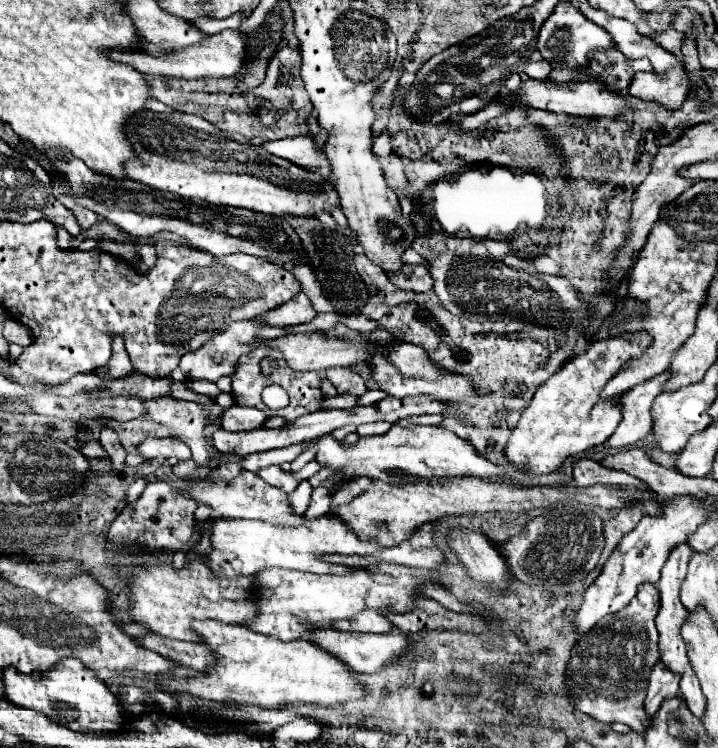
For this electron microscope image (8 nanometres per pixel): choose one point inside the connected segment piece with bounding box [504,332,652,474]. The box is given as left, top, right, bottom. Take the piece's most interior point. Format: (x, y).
(566, 416)

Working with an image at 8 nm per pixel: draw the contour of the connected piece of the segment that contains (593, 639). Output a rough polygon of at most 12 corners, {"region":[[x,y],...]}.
{"region":[[658,590],[578,638],[568,700],[600,722],[650,726]]}

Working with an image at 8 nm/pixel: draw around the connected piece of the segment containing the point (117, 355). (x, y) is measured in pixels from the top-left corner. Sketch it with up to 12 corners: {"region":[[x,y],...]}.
{"region":[[115,336],[112,356],[102,372],[128,378],[134,368],[130,364],[123,338]]}

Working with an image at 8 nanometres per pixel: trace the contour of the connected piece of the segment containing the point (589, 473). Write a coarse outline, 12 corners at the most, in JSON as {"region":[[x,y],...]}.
{"region":[[588,458],[574,460],[574,486],[626,484],[646,488],[634,476],[606,470]]}

